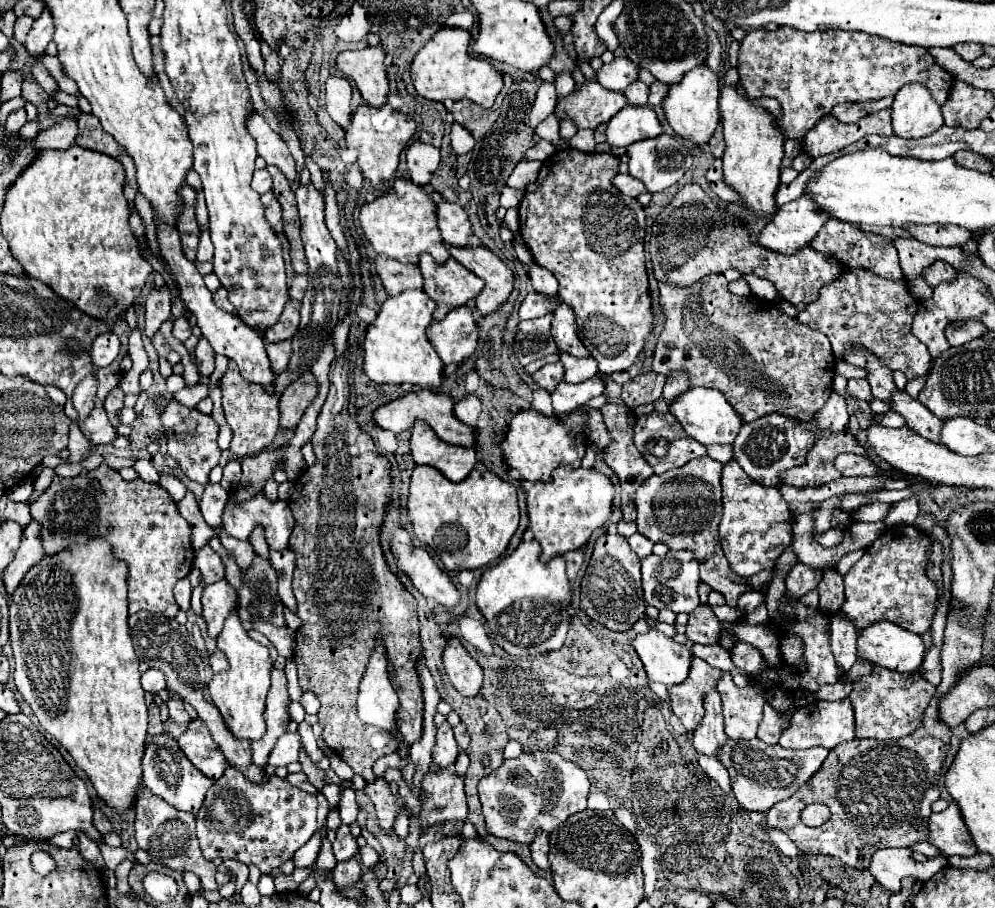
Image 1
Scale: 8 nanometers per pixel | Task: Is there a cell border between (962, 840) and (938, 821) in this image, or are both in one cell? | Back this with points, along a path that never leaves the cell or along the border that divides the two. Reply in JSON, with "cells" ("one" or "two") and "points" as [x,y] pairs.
{"cells":"one","points":[[952,830]]}

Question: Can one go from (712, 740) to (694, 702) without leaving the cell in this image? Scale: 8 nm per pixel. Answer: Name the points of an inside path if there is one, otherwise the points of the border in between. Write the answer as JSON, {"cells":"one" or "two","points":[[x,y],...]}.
{"cells":"two","points":[[694,733],[703,724],[705,698],[713,690],[717,690]]}

